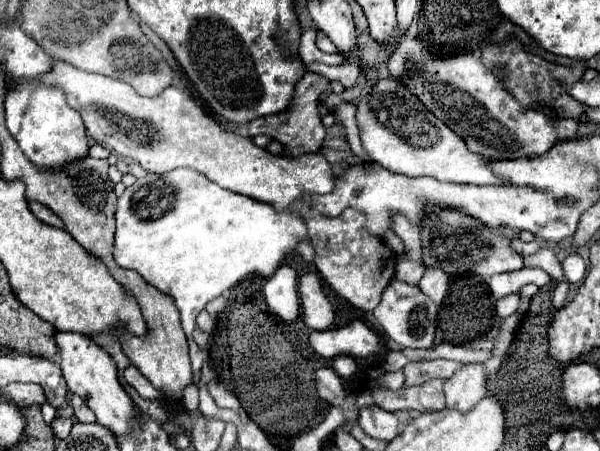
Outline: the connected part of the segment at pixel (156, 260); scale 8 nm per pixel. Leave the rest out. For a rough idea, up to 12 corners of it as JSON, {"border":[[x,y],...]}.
{"border":[[192,169],[118,197],[114,259],[174,299],[208,301],[270,277],[300,215]]}

